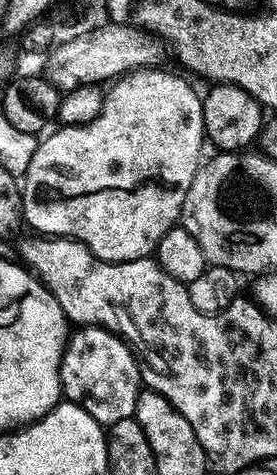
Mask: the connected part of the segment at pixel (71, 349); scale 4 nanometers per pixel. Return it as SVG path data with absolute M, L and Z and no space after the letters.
M84 326L71 333L64 357L60 360L60 386L65 401L82 405L101 426L110 426L119 420L133 419L136 414L136 403L142 391L140 371L131 350L115 332L107 332L99 326Z

